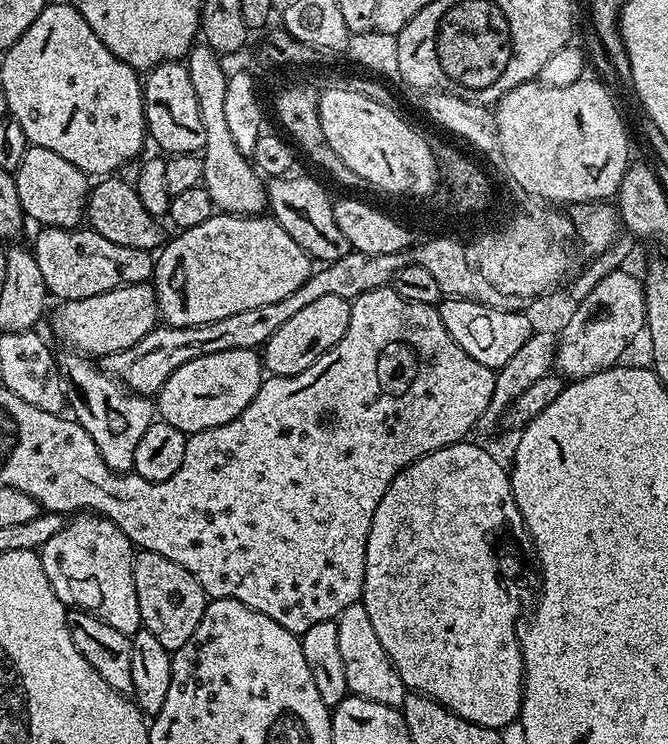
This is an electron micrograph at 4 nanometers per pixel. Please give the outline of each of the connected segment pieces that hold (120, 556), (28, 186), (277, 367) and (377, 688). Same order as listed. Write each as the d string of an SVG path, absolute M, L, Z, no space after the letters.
M95 514L73 515L60 532L45 542L38 555L54 594L69 609L89 612L127 636L133 637L141 631L138 590L134 590L132 569L134 546L114 522Z
M33 144L22 154L22 162L15 170L18 202L27 219L37 220L37 225L45 228L81 227L86 216L90 180L85 172L78 170L74 162L66 162L54 150L46 150Z
M325 294L310 302L298 314L293 314L281 328L264 343L262 349L262 367L265 373L273 376L293 376L302 374L306 366L314 363L319 356L326 354L338 342L342 342L342 334L346 334L346 326L350 326L350 310L352 301L338 298L338 294Z
M363 602L346 606L342 614L335 619L338 626L338 650L342 650L342 667L346 669L346 686L353 696L361 696L370 702L385 704L397 710L403 709L406 689L398 670L390 662L374 626L370 614L366 614Z

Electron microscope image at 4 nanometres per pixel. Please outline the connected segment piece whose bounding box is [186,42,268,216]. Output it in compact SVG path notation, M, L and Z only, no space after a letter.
M203 42L193 44L188 51L186 63L190 74L190 86L198 98L198 110L202 114L202 127L206 129L204 143L204 182L213 205L221 213L234 216L259 216L268 208L266 180L249 157L238 150L226 123L225 99L229 73L220 65L221 57Z

